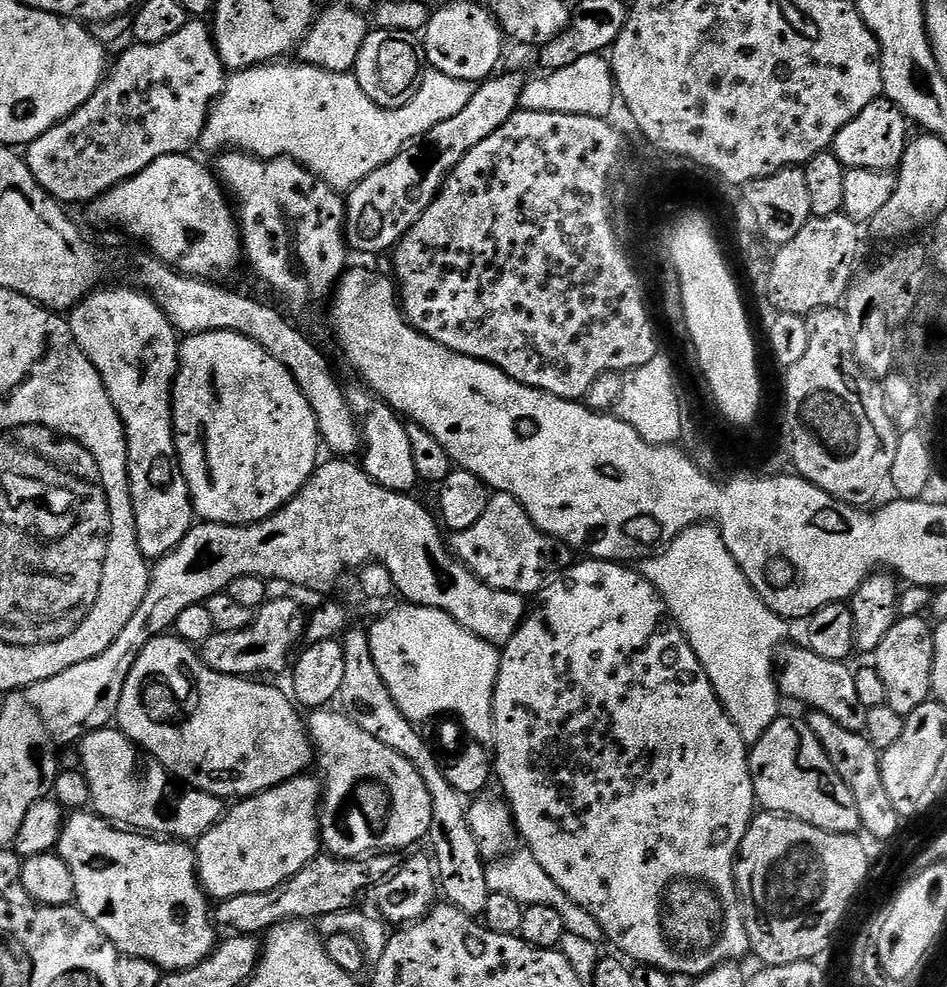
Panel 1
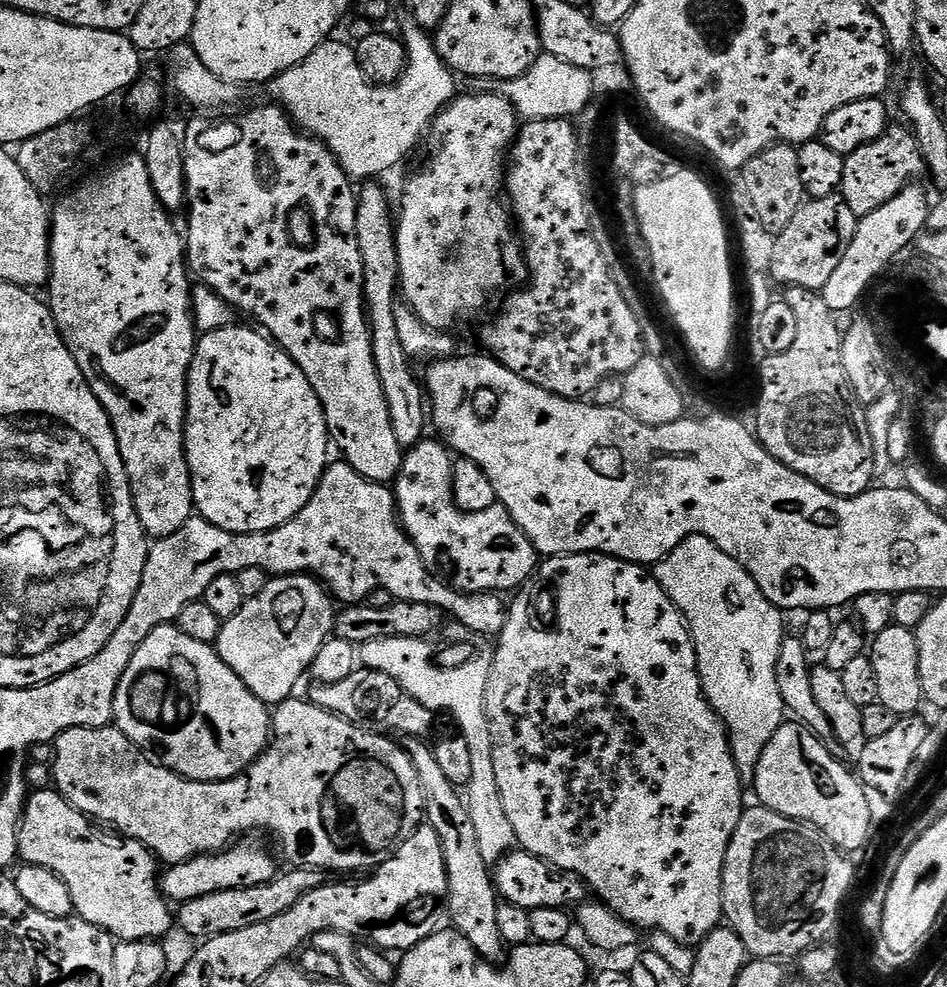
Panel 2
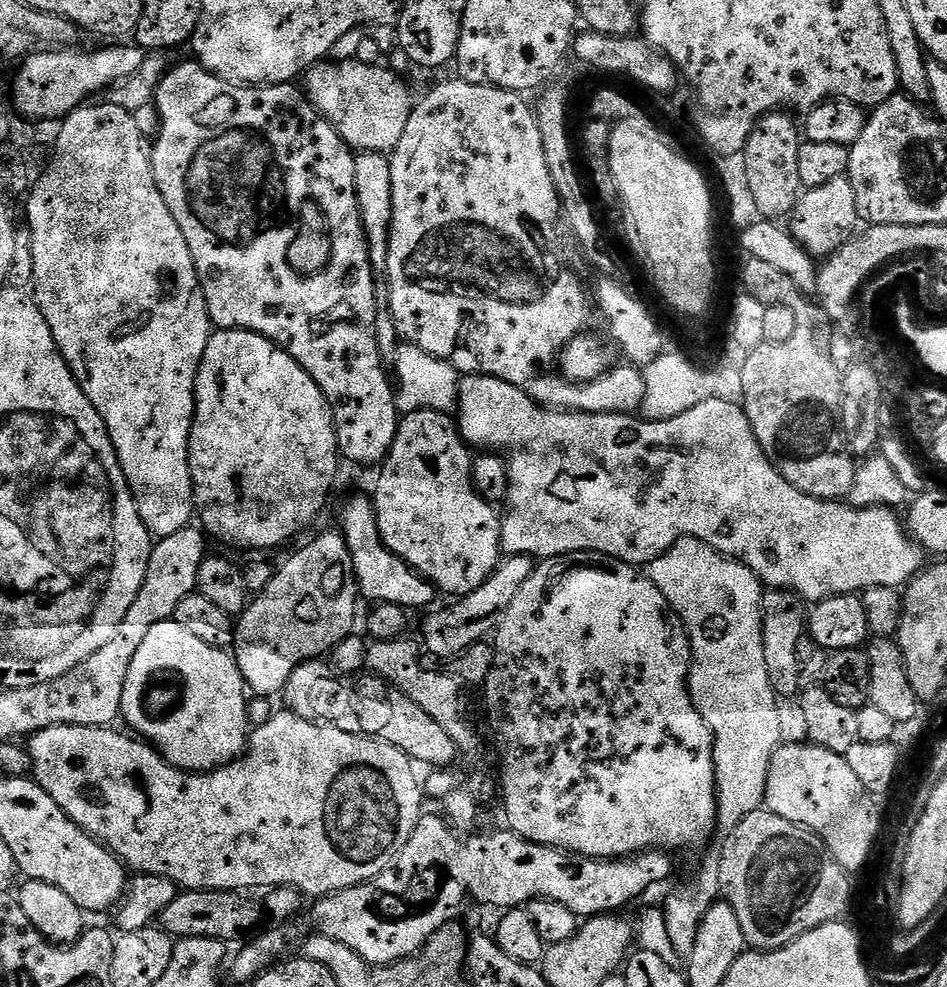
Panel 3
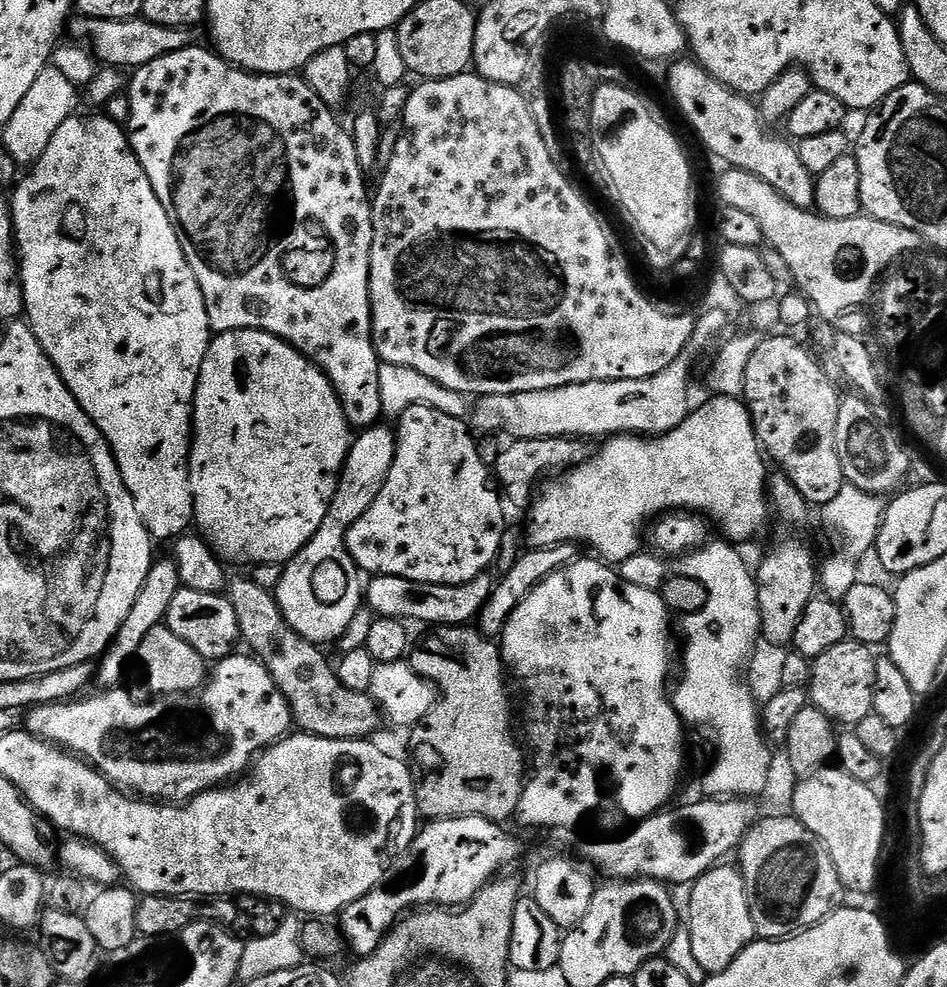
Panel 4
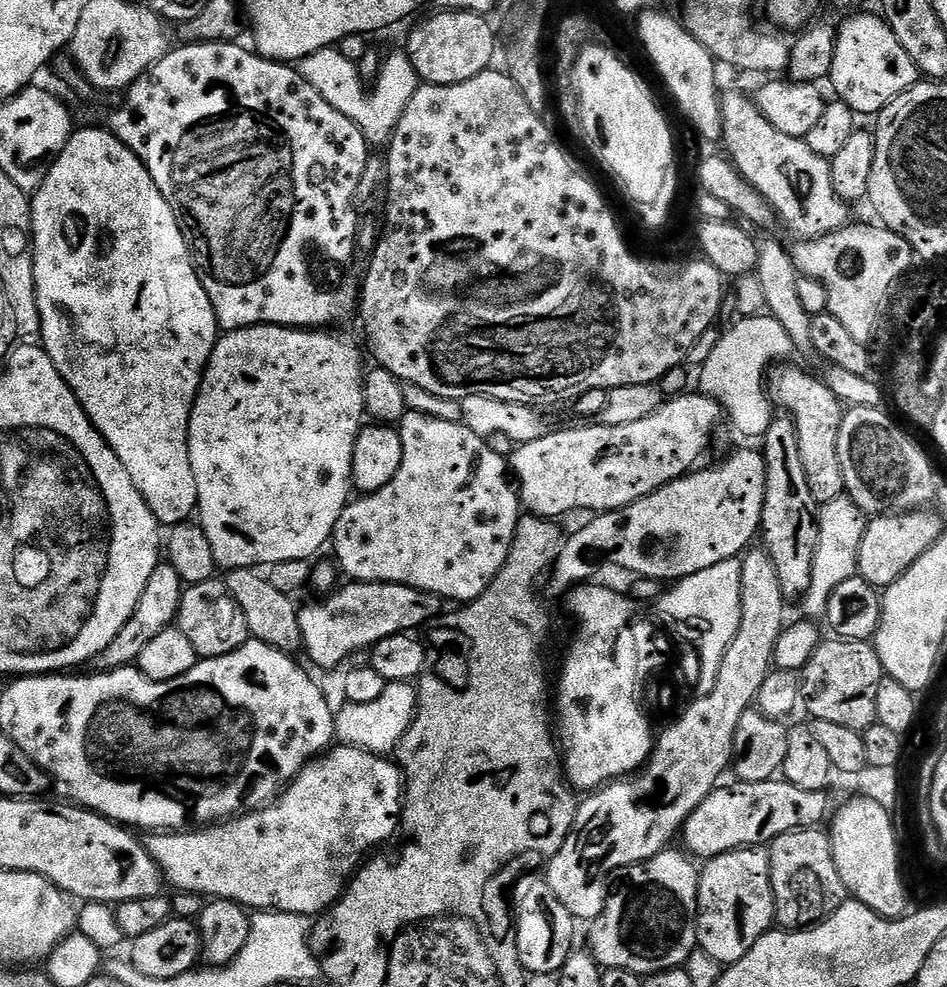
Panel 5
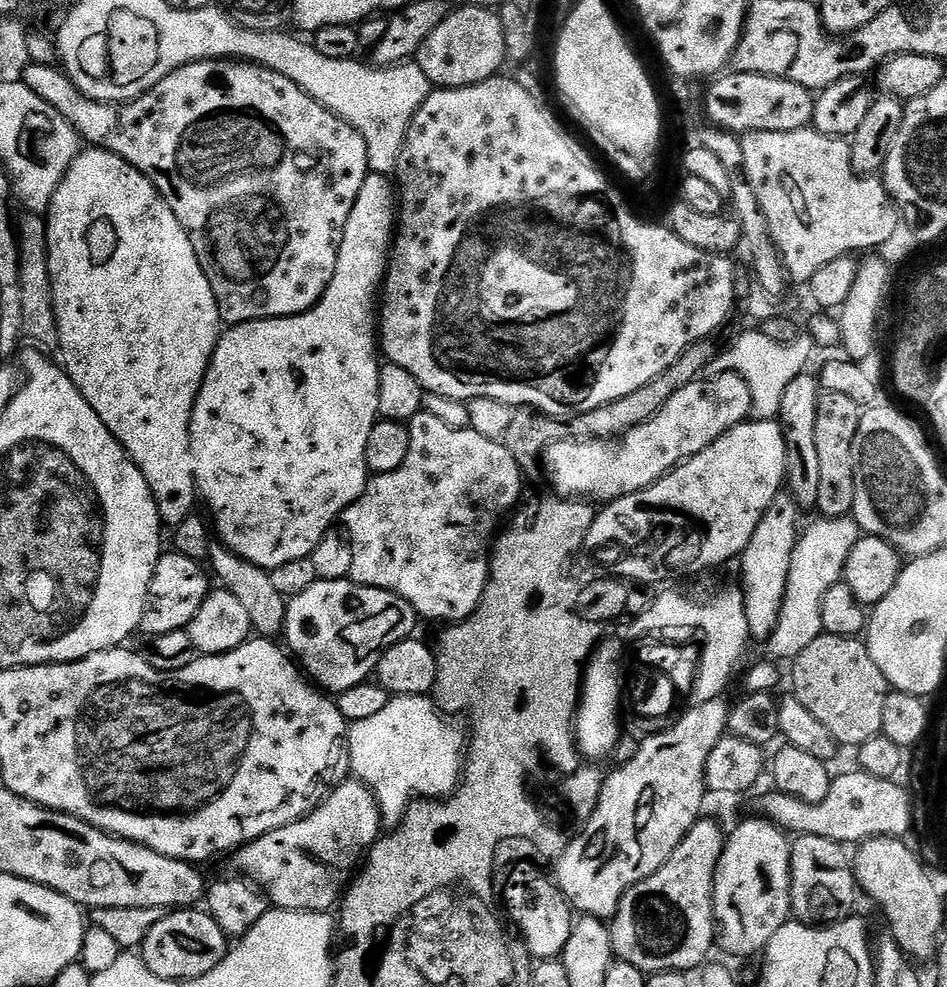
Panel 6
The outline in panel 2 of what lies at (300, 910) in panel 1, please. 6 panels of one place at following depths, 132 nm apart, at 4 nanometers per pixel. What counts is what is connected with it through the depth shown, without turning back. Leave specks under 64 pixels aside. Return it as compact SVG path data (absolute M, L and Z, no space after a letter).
M293 867L288 871L292 872L281 871L262 886L218 890L218 894L202 894L202 898L194 898L194 902L179 905L178 928L186 935L193 936L196 942L203 942L209 936L246 930L246 926L258 926L258 922L266 922L270 918L278 918L278 914L286 914L286 910L290 910L290 906L294 906L298 898L326 882L325 873L319 868Z

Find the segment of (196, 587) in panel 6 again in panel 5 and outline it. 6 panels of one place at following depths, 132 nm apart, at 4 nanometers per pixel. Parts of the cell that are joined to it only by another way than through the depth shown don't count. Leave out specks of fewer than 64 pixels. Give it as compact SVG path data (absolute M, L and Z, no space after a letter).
M166 562L157 564L154 574L150 574L150 582L146 582L146 590L142 590L142 598L138 598L134 614L128 619L126 626L118 630L114 642L110 642L106 650L102 650L93 658L90 662L91 667L98 672L113 672L116 668L135 665L140 659L142 650L146 650L147 644L153 638L158 638L158 634L175 625L185 587L184 581L178 578L178 570L174 570L174 566Z

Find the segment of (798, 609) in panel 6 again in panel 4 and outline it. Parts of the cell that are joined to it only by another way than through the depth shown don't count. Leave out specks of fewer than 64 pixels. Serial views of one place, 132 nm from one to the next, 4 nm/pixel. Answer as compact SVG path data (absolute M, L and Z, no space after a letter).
M845 483L842 490L838 492L837 497L832 498L830 502L821 507L820 512L822 512L825 524L836 534L840 542L840 546L835 548L831 558L825 564L823 561L820 568L820 582L823 587L826 585L827 592L825 593L829 599L837 602L841 601L848 590L859 581L858 568L860 562L875 547L877 532L880 529L881 519L884 517L886 508L887 501L883 497L874 495L872 492L858 490L857 487L849 483Z

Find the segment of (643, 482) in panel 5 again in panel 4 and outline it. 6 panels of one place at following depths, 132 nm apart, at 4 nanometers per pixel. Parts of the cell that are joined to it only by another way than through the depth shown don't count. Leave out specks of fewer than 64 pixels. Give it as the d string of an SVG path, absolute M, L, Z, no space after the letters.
M567 436L546 438L545 440L512 440L508 442L508 445L496 456L496 468L494 464L494 480L503 499L511 507L513 504L514 507L521 508L521 510L527 509L534 499L538 485L549 473L553 470L575 468L583 460L589 459L590 448L584 444L587 443L583 439Z

